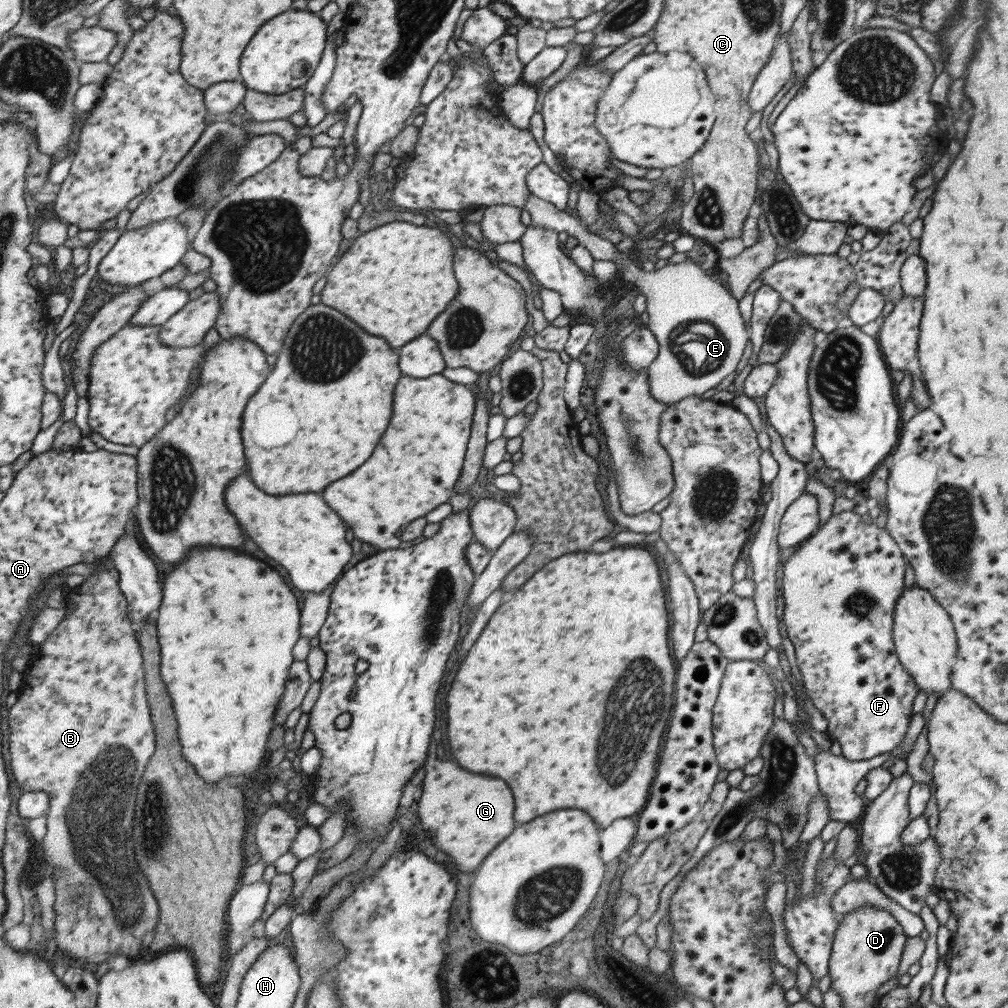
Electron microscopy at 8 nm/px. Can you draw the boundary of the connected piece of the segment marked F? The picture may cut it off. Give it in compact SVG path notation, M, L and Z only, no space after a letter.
M842 511L832 514L816 530L797 546L786 552L782 566L781 595L784 598L783 623L786 624L787 636L794 645L798 670L802 674L806 692L814 706L828 719L827 733L833 740L840 743L842 756L849 761L863 761L874 758L876 755L884 754L895 749L906 736L912 715L912 703L918 694L919 688L912 675L902 666L898 655L894 650L892 636L893 610L897 598L902 594L904 586L904 575L907 560L903 556L901 548L894 542L886 528L880 528L875 522L868 524L862 517L853 511Z

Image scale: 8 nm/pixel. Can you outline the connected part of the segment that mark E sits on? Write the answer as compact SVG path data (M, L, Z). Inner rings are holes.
M530 193L527 201L525 202L525 209L531 214L531 224L536 226L541 226L543 229L552 229L557 233L559 232L567 232L569 236L576 237L579 241L579 244L584 245L590 252L595 260L613 260L617 262L619 269L621 270L621 276L624 279L632 280L634 284L639 288L642 294L646 297L646 312L650 315L648 318L648 329L652 332L652 335L656 337L656 340L659 344L659 353L658 357L652 362L652 365L647 369L648 375L648 384L650 387L650 394L652 398L655 398L658 402L663 402L664 404L674 405L676 402L680 402L680 400L684 398L688 398L689 396L701 396L706 390L710 390L710 388L715 388L728 376L736 371L738 364L740 364L740 360L742 360L742 356L744 356L744 350L746 350L746 344L748 344L749 340L749 332L747 324L744 322L742 316L739 312L739 300L736 300L732 293L730 293L729 289L726 287L726 284L722 283L714 273L709 274L704 271L703 265L697 265L696 263L692 263L689 261L682 261L678 264L667 264L664 267L660 268L656 271L644 271L642 266L636 259L634 259L634 255L631 252L619 252L615 245L594 233L584 229L580 222L576 217L572 217L570 213L566 210L560 210L556 208L551 202L546 202L534 194Z

